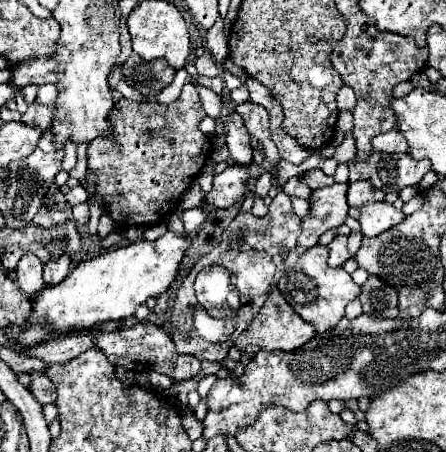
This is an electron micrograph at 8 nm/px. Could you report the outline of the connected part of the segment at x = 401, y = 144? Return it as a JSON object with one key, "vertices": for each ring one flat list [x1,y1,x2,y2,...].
{"vertices":[[391,129,391,131,381,133,375,139,371,139,371,151,373,153,379,153,379,151,385,151,385,153,403,151,403,153,407,153,407,141,399,131]]}

